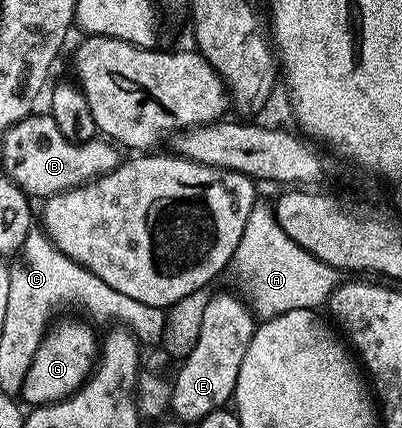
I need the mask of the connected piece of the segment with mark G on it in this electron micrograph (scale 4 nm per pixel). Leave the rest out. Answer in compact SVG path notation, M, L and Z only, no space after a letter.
M64 320L56 326L44 337L26 374L19 393L25 405L39 406L52 404L55 400L67 400L83 386L95 369L98 359L98 336L96 340L95 330L84 320Z

